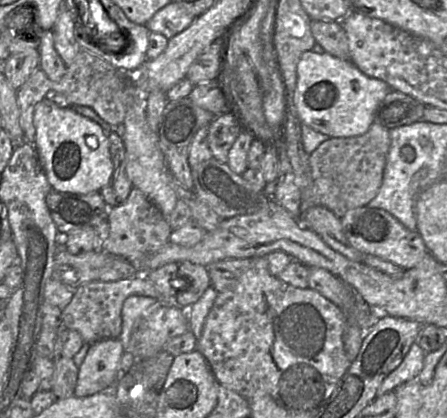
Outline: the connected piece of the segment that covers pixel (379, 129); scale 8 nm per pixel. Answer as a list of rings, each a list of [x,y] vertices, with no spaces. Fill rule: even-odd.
[[[375,123],[360,136],[329,138],[321,143],[309,156],[314,205],[325,206],[339,218],[351,209],[366,206],[382,184],[390,143],[389,129]]]

